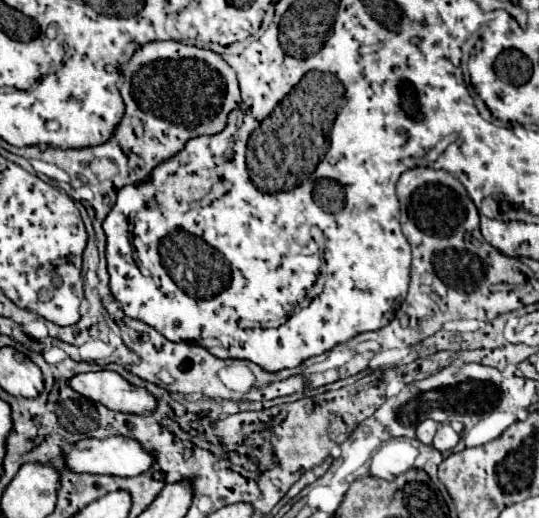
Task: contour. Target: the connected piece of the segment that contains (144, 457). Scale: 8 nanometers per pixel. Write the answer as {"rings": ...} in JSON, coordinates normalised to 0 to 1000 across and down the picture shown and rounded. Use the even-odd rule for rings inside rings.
{"rings":[[[204,842],[204,846],[167,846],[148,849],[134,865],[122,869],[122,896],[134,911],[163,911],[163,915],[204,915],[204,919],[256,919],[271,911],[286,896],[289,880],[263,865],[256,849],[234,842]]]}

